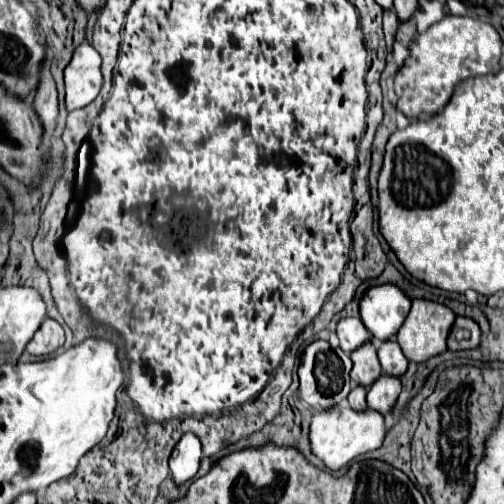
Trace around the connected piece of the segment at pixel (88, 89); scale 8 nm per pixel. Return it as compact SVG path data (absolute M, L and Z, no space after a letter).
M85 41L73 51L69 65L65 67L65 107L75 111L87 107L101 91L101 57Z

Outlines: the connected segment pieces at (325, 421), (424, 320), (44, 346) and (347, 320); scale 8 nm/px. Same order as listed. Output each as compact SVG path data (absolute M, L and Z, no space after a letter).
M341 403L341 405L333 405L333 409L329 407L329 409L319 411L319 413L313 415L309 441L311 441L313 453L331 471L339 471L351 459L381 447L381 443L385 439L385 433L387 433L387 429L385 429L385 415L381 415L379 411L369 409L369 407L365 411L355 411L347 403Z
M413 299L411 311L397 331L397 343L409 361L423 363L447 349L447 335L455 313L429 299Z
M45 319L33 339L27 343L27 351L31 355L49 355L57 351L65 343L65 331L55 319Z
M343 317L337 323L337 337L339 337L339 347L345 353L351 353L351 349L357 349L357 345L363 345L365 341L371 339L369 331L365 329L363 321L359 317Z

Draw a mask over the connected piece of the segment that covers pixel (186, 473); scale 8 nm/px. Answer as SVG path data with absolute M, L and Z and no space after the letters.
M183 433L183 437L175 445L171 459L169 459L169 467L171 467L175 483L181 485L193 479L195 473L199 471L199 461L201 461L201 443L197 435Z

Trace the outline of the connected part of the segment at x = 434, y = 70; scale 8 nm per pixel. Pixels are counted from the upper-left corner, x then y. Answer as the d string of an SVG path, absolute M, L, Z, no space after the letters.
M447 15L445 19L429 27L429 31L417 37L417 41L411 45L411 55L395 75L395 93L399 97L397 109L409 119L419 117L421 113L429 117L439 113L439 109L449 103L459 81L497 73L501 69L501 45L501 35L493 25L475 21L471 17Z

